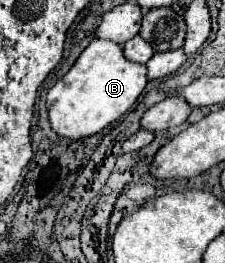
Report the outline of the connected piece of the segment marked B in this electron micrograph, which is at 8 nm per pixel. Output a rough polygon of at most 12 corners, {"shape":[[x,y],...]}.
{"shape":[[94,39],[48,91],[52,129],[100,133],[136,103],[144,65]]}

